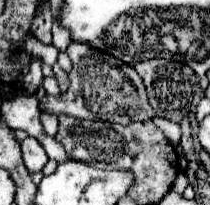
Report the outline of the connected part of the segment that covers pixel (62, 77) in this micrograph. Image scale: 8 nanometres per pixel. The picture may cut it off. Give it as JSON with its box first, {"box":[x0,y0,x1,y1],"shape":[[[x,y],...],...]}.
{"box":[52,63,68,95],"shape":[[[54,63],[54,65],[52,65],[52,71],[54,71],[54,77],[56,77],[56,81],[58,81],[60,95],[62,95],[62,93],[66,93],[66,91],[68,91],[68,73],[66,73],[66,71],[62,71],[62,67],[60,67],[58,63]]]}

